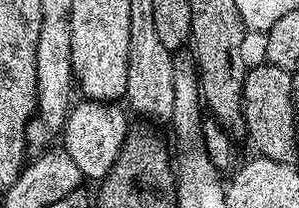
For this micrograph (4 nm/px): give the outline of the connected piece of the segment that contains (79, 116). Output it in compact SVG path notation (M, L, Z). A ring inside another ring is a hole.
M88 98L79 100L70 107L69 115L65 117L63 147L67 154L71 154L71 158L75 158L75 164L79 166L82 177L89 179L90 176L94 182L100 182L115 166L123 142L131 131L131 125L125 117L126 109L121 109L120 103Z

